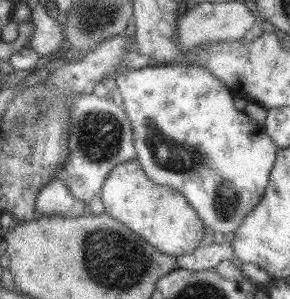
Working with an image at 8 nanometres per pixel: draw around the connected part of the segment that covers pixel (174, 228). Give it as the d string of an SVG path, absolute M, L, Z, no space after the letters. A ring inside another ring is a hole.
M133 159L111 169L101 186L99 200L105 214L122 222L147 244L157 248L157 252L167 256L177 257L194 252L207 232L195 210L181 194L151 183Z

